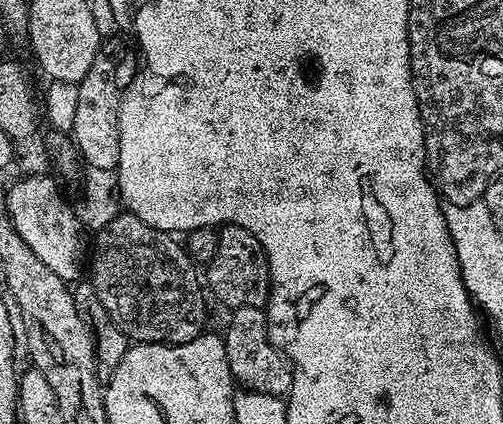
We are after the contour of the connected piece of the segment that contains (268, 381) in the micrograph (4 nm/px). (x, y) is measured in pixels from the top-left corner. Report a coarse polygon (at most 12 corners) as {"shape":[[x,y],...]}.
{"shape":[[238,307],[222,331],[233,380],[287,396],[293,366],[267,314]]}

